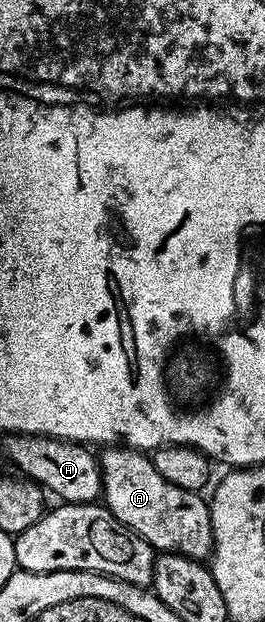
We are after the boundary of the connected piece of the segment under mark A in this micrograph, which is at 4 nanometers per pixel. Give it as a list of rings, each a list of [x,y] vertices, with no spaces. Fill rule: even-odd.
[[[109,447],[102,453],[105,454],[100,454],[99,464],[103,474],[103,501],[108,509],[110,509],[127,528],[133,529],[148,545],[153,546],[154,550],[160,551],[161,553],[182,553],[185,557],[194,559],[205,559],[210,556],[213,547],[213,524],[211,523],[211,515],[209,514],[210,502],[206,500],[206,498],[204,501],[204,496],[202,496],[201,493],[192,493],[183,487],[175,487],[175,483],[167,483],[167,479],[163,479],[163,475],[159,475],[159,471],[155,471],[155,463],[153,462],[152,456],[146,455],[144,452],[128,447]]]

